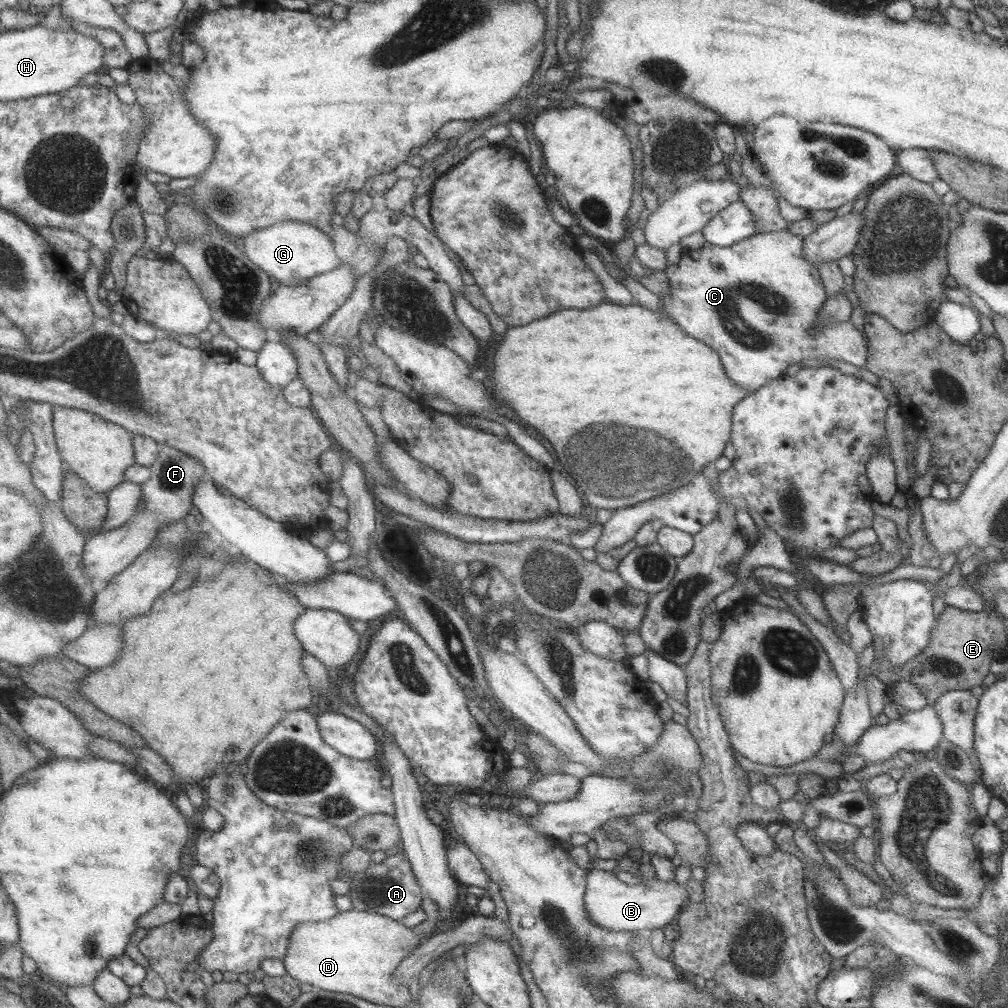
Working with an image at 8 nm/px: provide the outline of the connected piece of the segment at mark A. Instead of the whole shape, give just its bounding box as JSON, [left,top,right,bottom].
[344,851,425,921]

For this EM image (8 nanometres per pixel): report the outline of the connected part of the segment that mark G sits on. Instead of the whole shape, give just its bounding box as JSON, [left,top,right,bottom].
[241,222,342,288]

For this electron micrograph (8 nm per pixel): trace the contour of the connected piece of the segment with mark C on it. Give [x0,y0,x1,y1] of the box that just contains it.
[660,230,868,393]

